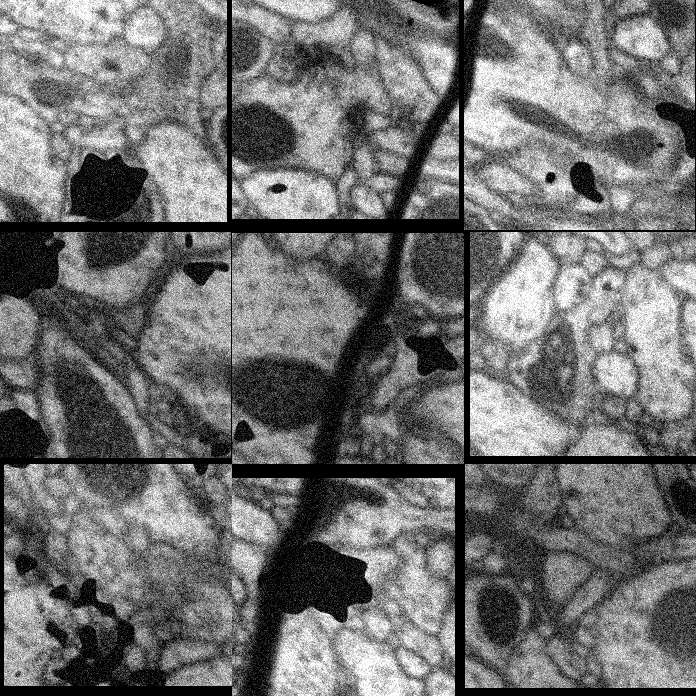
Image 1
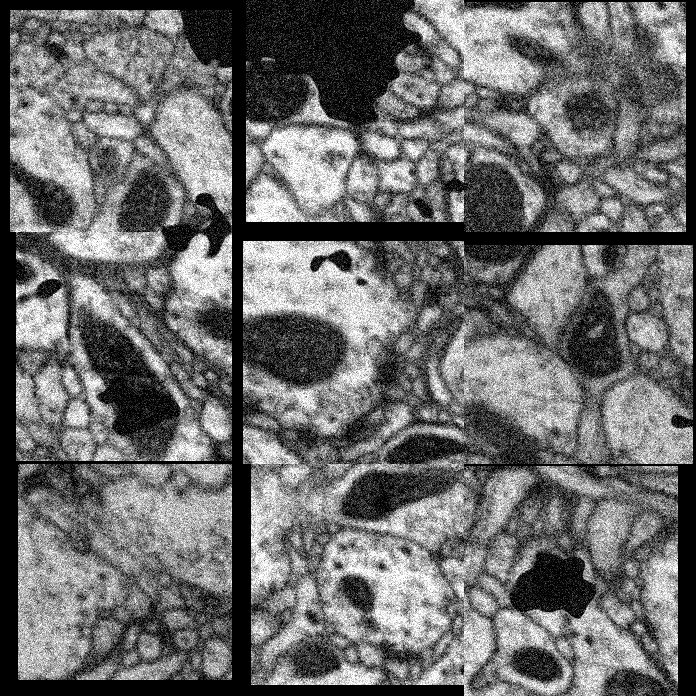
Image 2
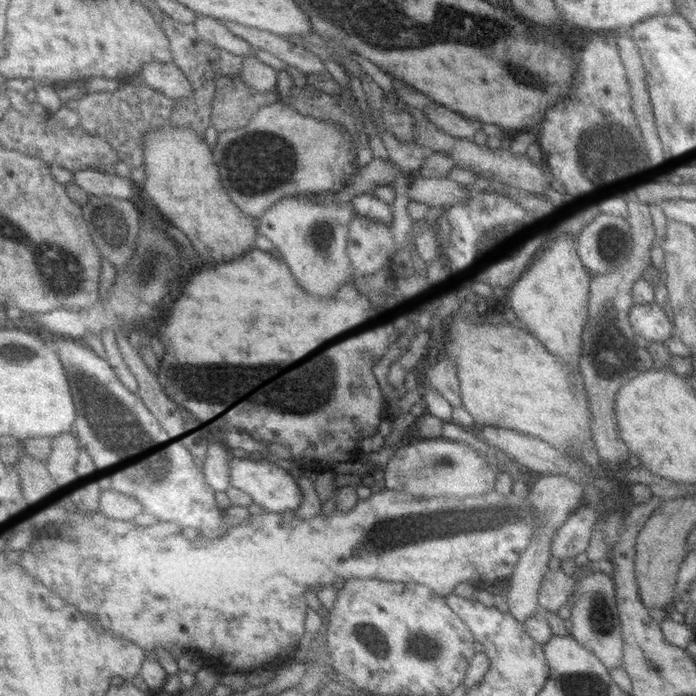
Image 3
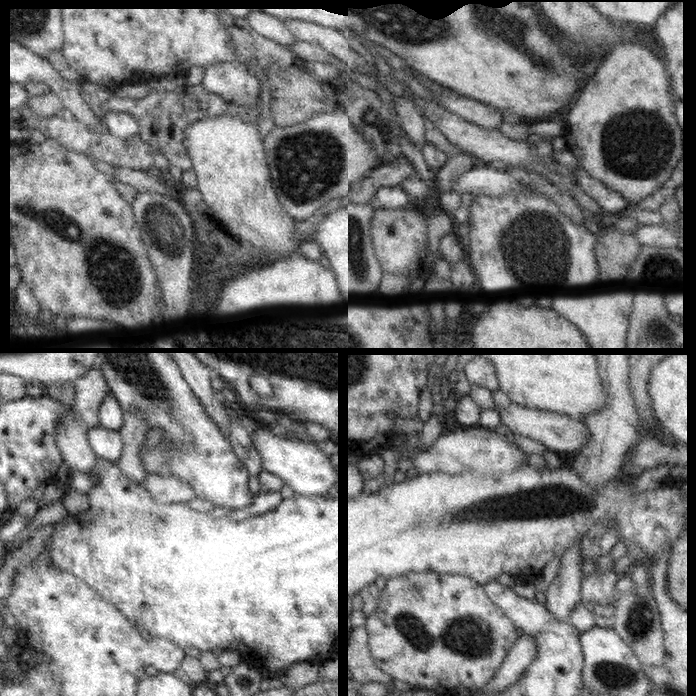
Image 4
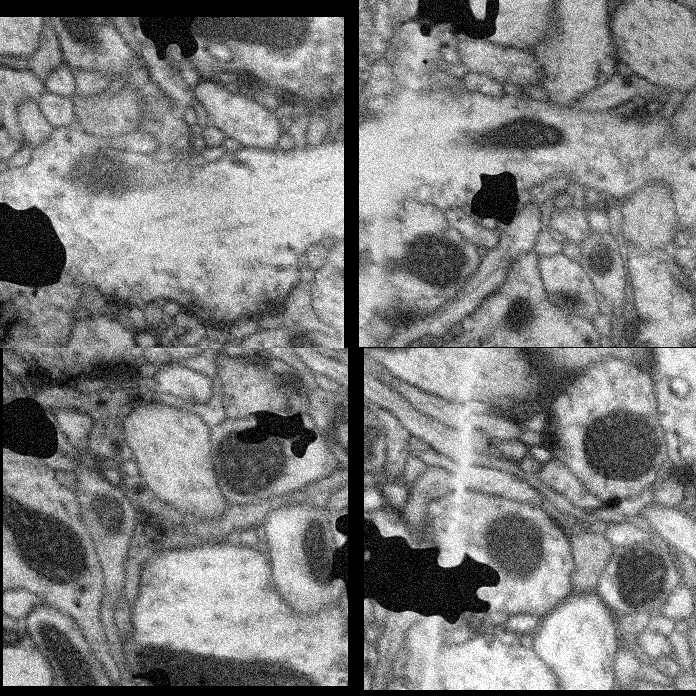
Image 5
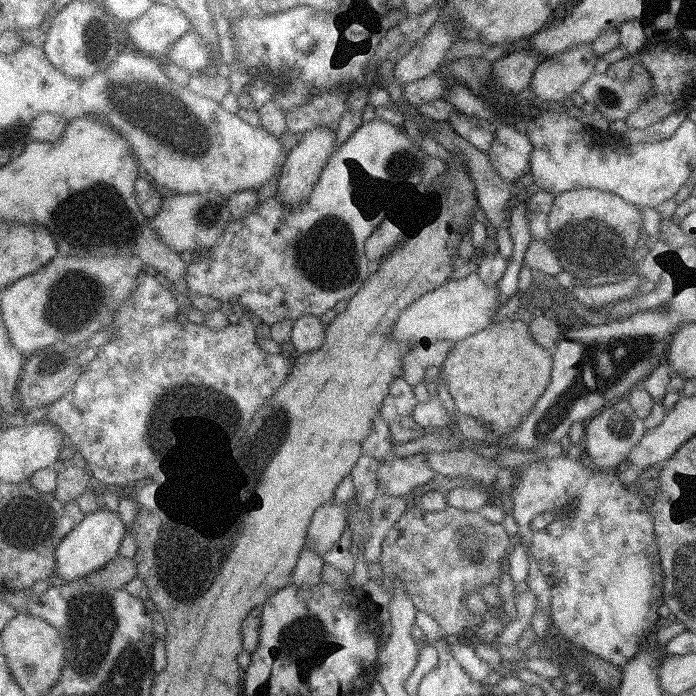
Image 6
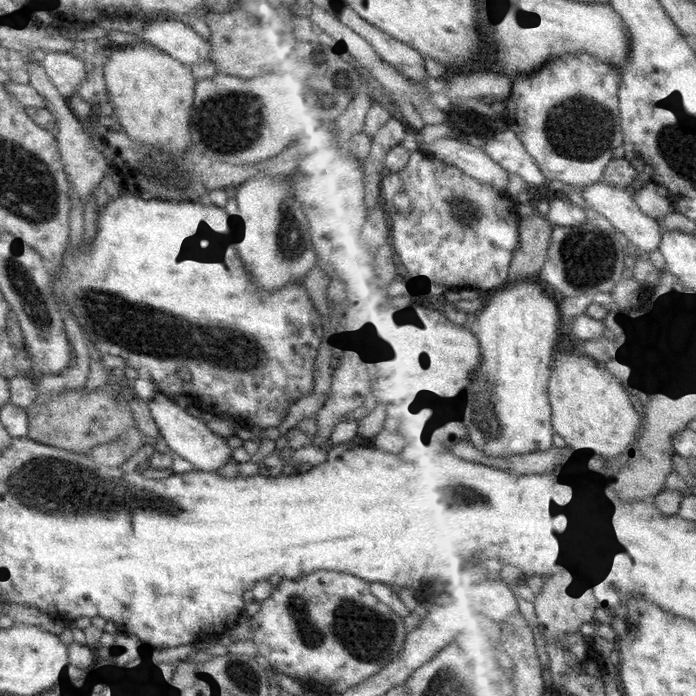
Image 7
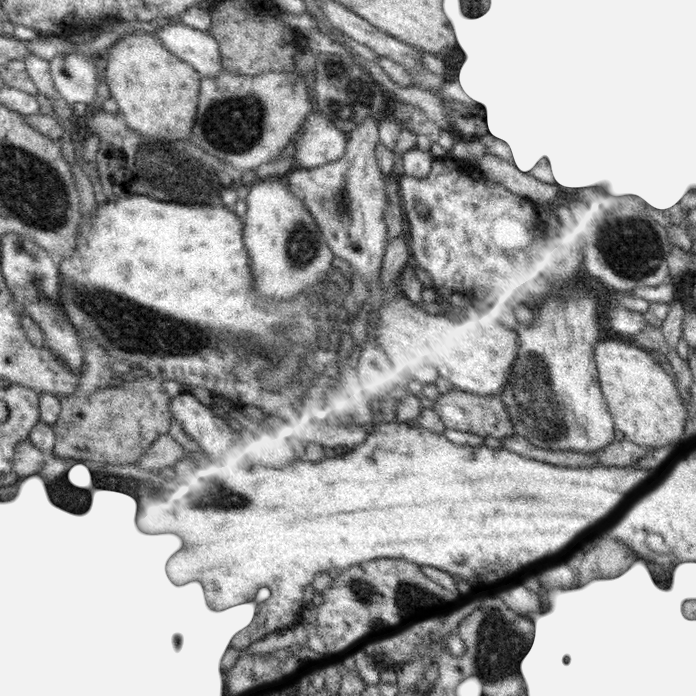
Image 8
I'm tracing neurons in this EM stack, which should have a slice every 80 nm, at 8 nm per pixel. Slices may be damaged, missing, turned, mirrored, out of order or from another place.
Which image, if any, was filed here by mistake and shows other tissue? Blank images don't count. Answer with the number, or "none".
6

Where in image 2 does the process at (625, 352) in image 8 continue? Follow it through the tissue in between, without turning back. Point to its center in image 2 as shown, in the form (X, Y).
(653, 436)

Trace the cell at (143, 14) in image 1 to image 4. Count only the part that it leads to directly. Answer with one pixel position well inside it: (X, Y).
(234, 83)

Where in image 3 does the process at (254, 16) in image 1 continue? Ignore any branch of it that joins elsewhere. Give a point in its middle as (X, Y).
(212, 31)

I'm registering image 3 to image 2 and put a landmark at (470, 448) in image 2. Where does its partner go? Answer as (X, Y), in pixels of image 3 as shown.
(490, 458)

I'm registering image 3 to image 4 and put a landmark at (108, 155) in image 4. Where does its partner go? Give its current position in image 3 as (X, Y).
(54, 155)

